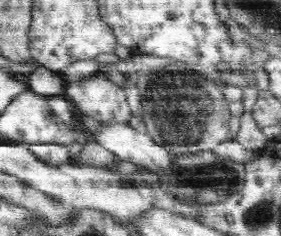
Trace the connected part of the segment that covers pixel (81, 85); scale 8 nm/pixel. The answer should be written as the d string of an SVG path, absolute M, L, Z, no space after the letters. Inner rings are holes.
M103 76L71 82L65 86L61 96L70 102L73 109L100 123L128 123L131 118L126 92Z

